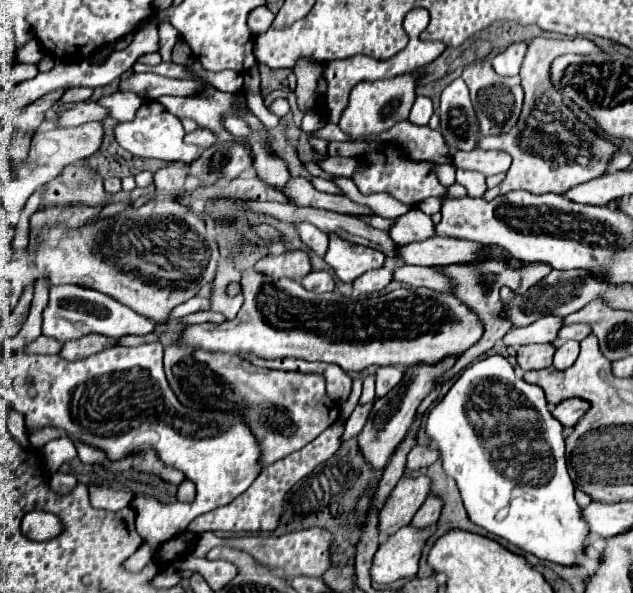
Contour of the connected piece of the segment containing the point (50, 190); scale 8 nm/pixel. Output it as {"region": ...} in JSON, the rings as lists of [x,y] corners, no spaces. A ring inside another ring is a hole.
{"region":[[[67,165],[53,181],[43,185],[41,201],[45,205],[73,205],[73,203],[101,205],[101,203],[111,204],[125,199],[134,202],[140,196],[146,196],[150,200],[155,195],[155,186],[140,190],[135,188],[128,194],[121,190],[111,195],[103,189],[103,179],[99,175],[91,173],[81,165]]]}

